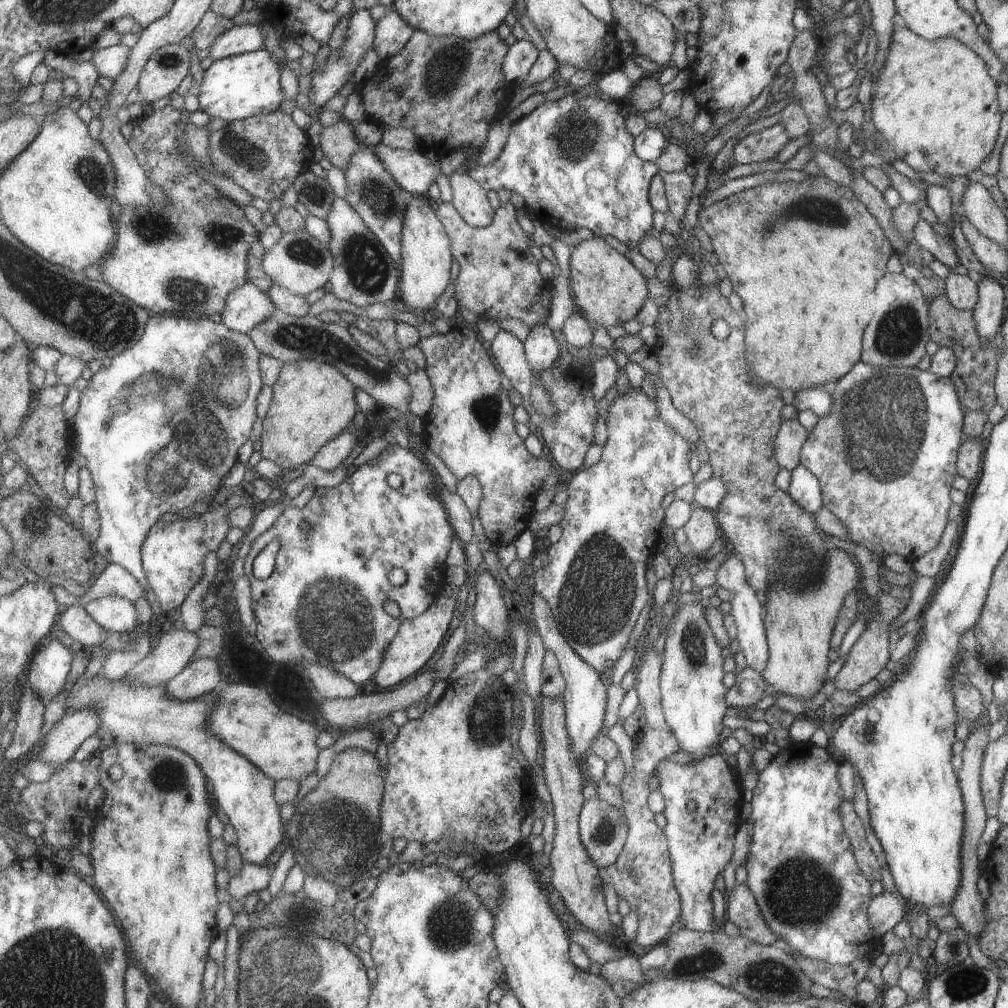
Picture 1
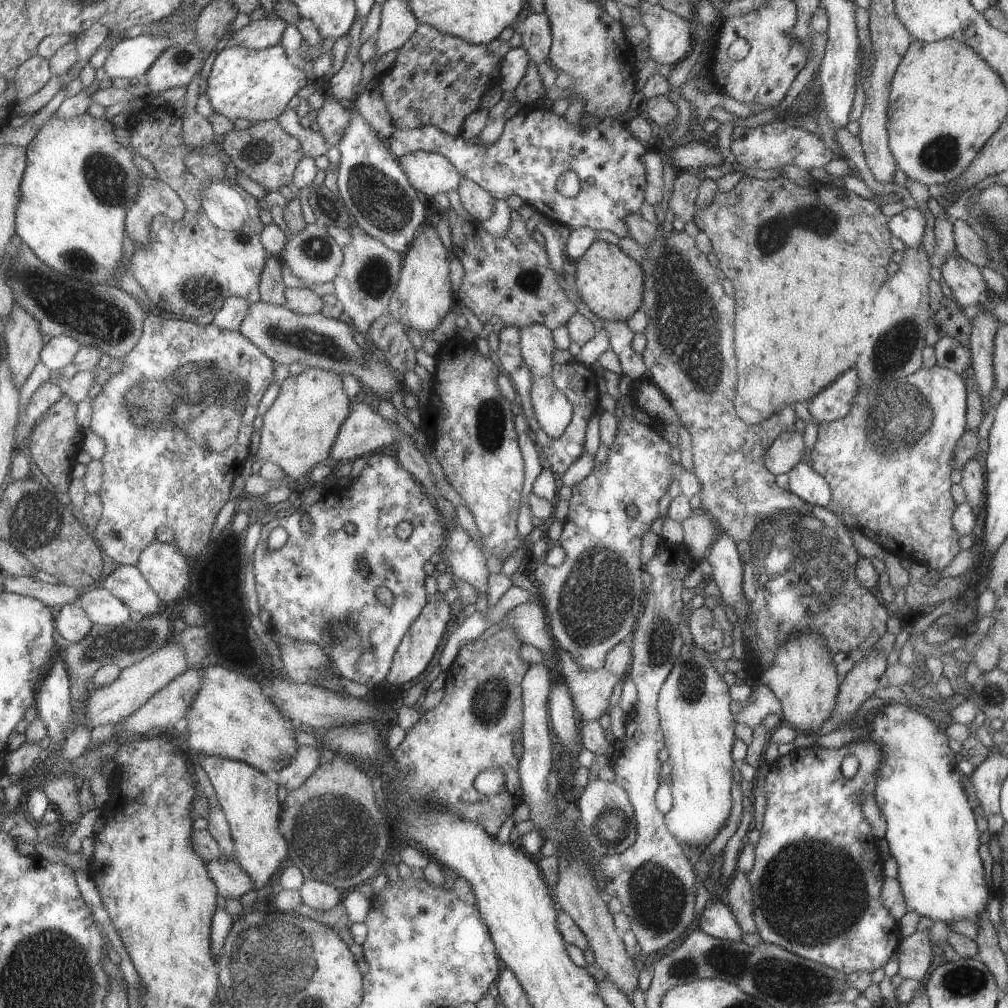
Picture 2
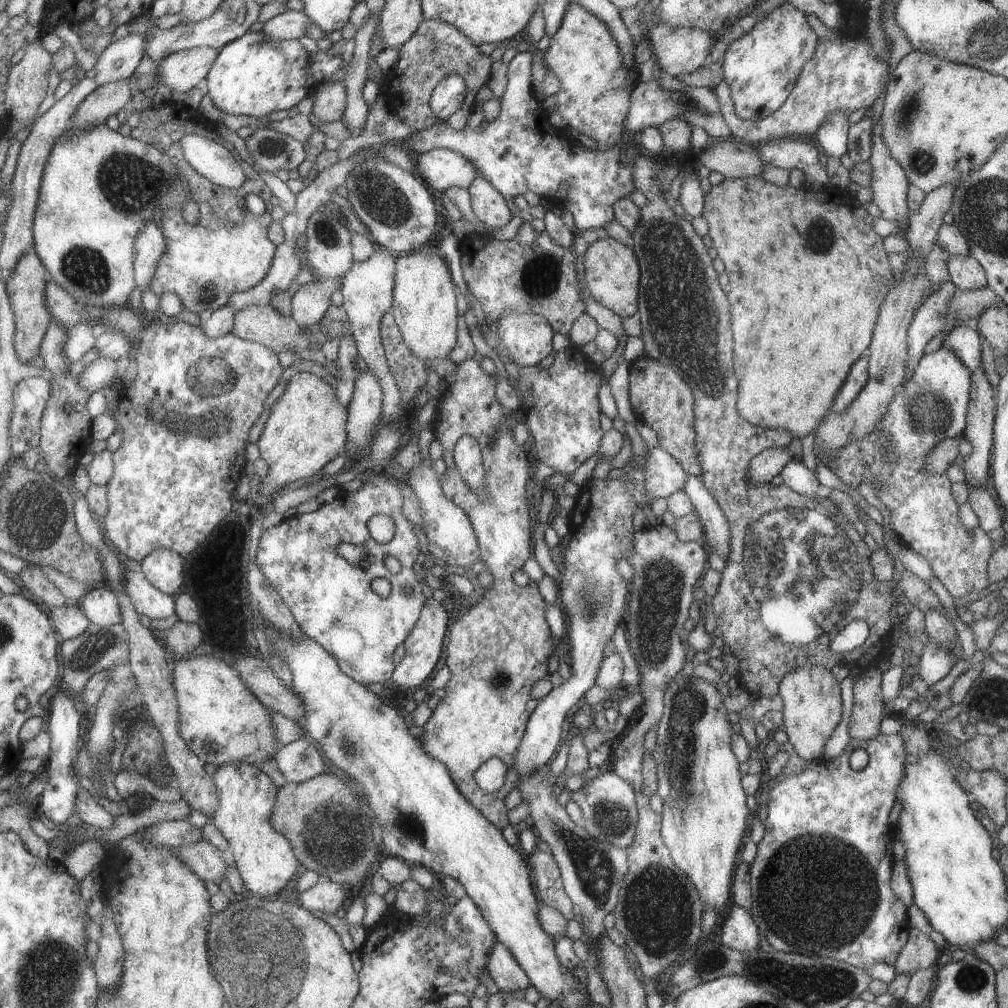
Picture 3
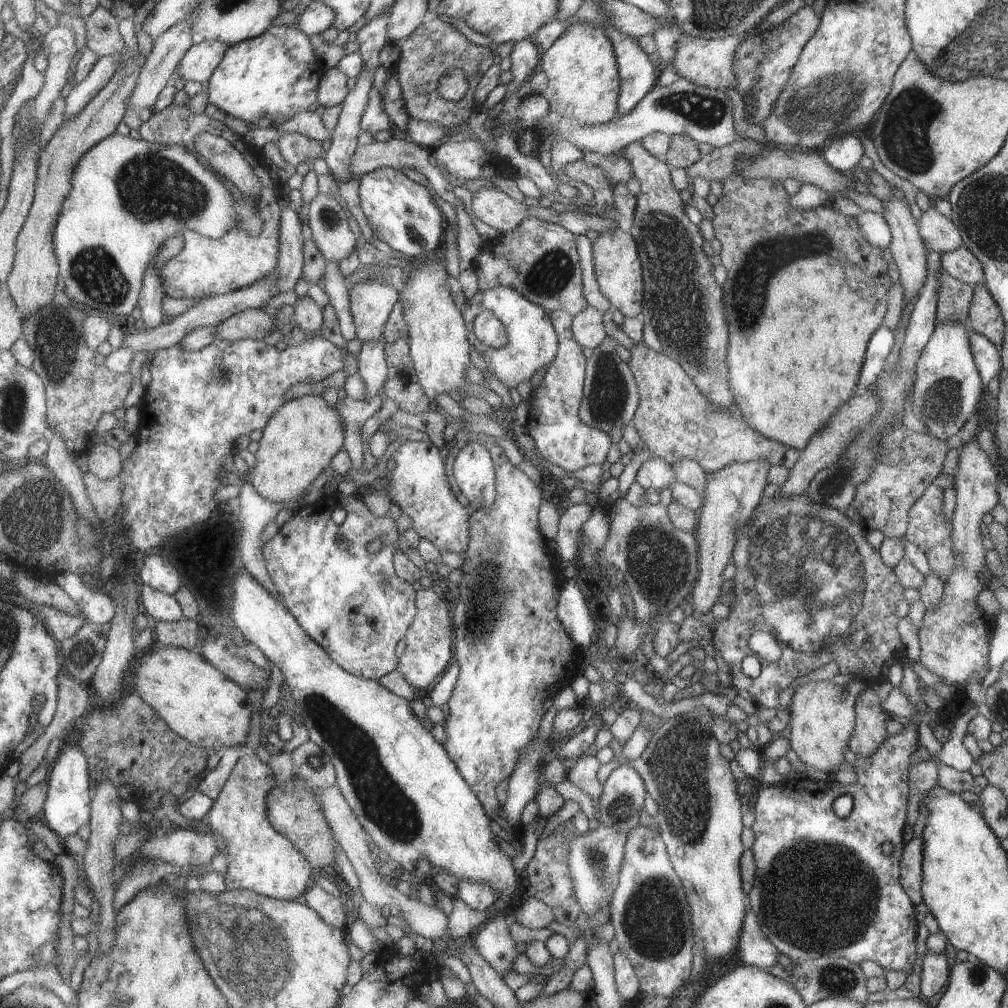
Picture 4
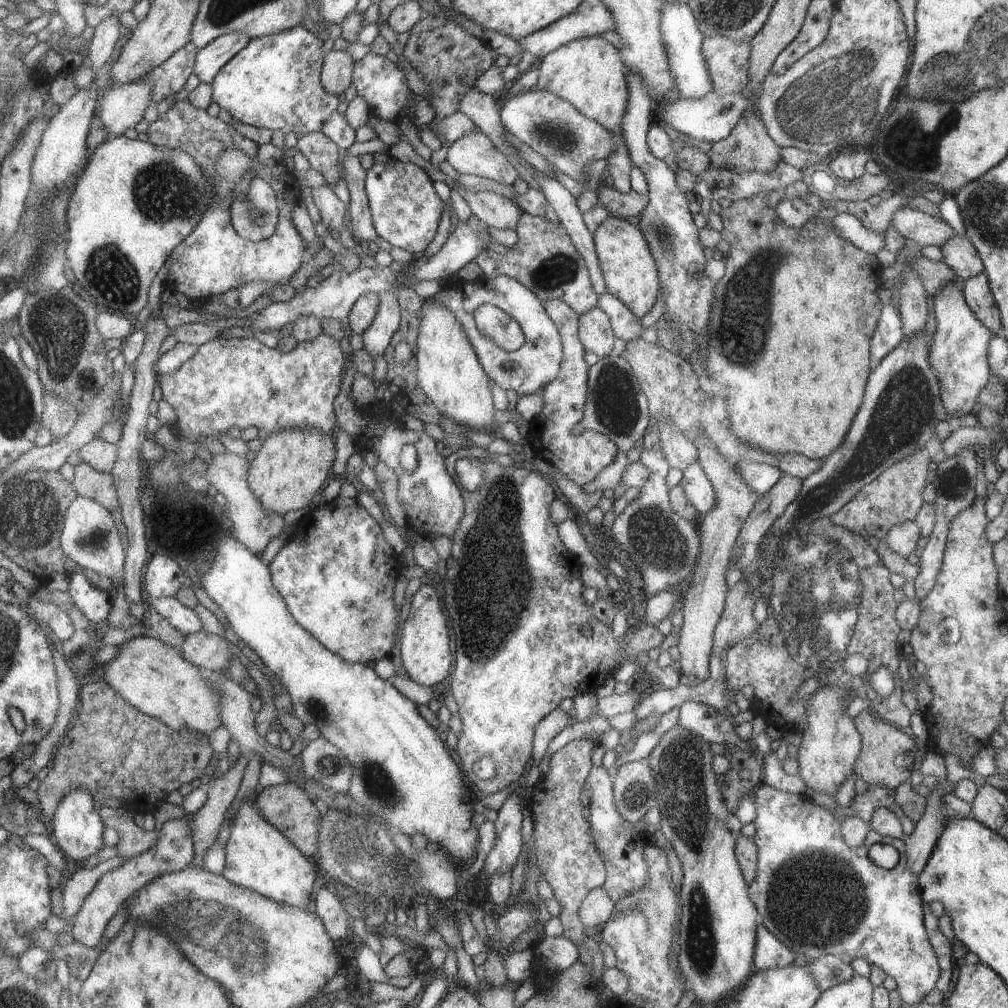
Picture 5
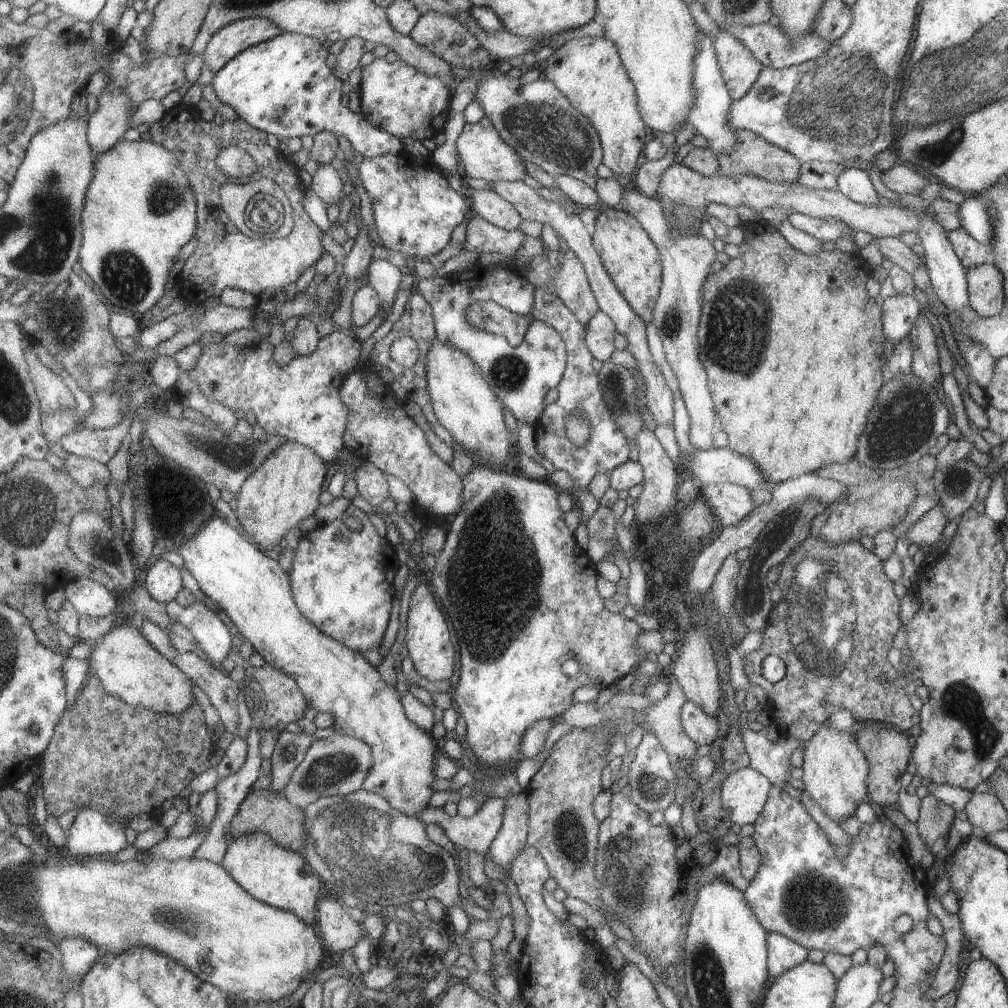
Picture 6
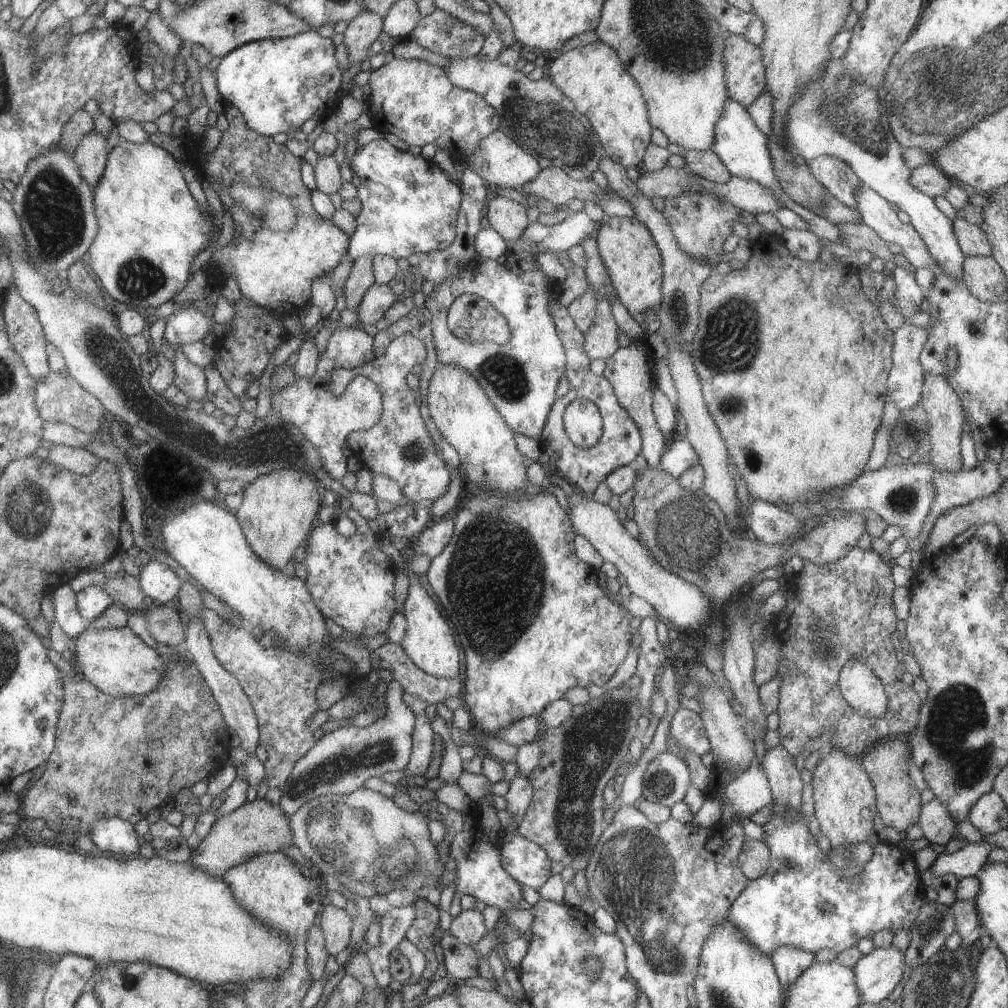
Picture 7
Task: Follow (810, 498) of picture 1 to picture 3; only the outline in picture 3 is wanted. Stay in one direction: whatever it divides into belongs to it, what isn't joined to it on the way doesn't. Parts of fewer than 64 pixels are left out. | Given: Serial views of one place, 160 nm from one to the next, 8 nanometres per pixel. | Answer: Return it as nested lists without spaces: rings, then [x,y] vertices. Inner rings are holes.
[[[789,461],[779,474],[783,485],[788,486],[797,494],[806,497],[815,497],[825,494],[825,489],[819,484],[815,473],[806,467],[802,461]]]

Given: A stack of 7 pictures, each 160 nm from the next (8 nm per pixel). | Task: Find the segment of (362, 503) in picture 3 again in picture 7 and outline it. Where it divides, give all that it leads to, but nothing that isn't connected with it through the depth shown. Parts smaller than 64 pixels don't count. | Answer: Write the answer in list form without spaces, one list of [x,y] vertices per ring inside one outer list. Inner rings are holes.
[[[351,508],[346,511],[346,516],[355,525],[352,536],[344,537],[338,534],[334,522],[316,522],[308,532],[307,551],[304,552],[302,560],[306,570],[304,585],[315,608],[325,620],[331,620],[355,637],[372,637],[386,633],[389,620],[394,615],[396,604],[393,600],[393,578],[396,576],[396,569],[389,556],[379,549],[377,535],[369,529],[366,519]]]

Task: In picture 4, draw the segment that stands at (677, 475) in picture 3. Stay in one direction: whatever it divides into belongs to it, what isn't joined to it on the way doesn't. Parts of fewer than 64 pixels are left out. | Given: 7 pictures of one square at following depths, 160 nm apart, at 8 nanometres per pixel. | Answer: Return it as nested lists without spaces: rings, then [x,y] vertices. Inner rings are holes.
[[[651,457],[639,466],[634,481],[644,490],[653,488],[659,492],[670,488],[676,481],[676,476],[672,466],[663,458]]]

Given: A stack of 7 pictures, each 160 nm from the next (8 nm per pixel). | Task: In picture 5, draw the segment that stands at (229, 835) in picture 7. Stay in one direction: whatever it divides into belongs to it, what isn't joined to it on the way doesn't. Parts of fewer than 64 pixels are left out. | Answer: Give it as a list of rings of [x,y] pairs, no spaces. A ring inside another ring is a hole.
[[[293,781],[263,787],[254,800],[254,807],[263,818],[273,825],[301,854],[313,860],[319,850],[320,815],[310,796]]]

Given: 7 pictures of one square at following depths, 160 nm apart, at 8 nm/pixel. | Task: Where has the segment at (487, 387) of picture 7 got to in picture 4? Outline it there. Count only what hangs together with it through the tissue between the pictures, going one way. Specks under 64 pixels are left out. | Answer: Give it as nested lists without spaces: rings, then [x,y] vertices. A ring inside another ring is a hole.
[[[496,286],[484,291],[478,290],[468,302],[469,304],[461,312],[469,344],[483,358],[491,376],[497,378],[505,388],[515,388],[519,382],[529,380],[535,371],[543,366],[547,367],[553,360],[558,347],[556,332],[552,327],[549,315],[540,306],[528,301],[512,288],[504,286]],[[483,311],[493,313],[503,325],[506,334],[503,346],[493,348],[484,345],[474,335],[471,321],[479,312]]]

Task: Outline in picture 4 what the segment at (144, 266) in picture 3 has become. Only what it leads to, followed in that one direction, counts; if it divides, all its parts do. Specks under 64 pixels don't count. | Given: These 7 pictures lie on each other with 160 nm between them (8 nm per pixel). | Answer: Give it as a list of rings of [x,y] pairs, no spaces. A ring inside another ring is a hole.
[[[151,262],[144,272],[137,301],[141,312],[142,328],[150,329],[164,322],[165,315],[160,309],[160,300],[164,295],[160,276],[157,275],[157,270]]]

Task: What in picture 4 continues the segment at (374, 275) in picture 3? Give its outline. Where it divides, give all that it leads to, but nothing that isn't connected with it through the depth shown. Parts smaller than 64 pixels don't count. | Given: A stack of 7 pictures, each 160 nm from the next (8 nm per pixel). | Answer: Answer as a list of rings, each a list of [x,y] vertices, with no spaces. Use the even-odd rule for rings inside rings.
[[[369,279],[352,284],[348,290],[350,313],[356,337],[362,343],[382,336],[385,321],[398,301],[398,292],[383,279]]]

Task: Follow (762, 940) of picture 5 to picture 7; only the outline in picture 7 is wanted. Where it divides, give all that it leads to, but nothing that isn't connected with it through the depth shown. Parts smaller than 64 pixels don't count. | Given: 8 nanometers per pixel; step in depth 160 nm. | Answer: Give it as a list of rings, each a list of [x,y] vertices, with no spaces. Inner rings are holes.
[[[785,945],[771,951],[770,959],[783,988],[794,981],[814,961],[812,952]]]

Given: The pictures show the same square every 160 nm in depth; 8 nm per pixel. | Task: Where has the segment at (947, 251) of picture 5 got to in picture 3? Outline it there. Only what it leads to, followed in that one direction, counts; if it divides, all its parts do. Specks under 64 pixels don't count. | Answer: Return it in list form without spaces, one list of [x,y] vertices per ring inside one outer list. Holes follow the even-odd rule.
[[[950,255],[947,261],[948,280],[957,289],[970,291],[980,289],[986,284],[986,272],[973,257]]]

